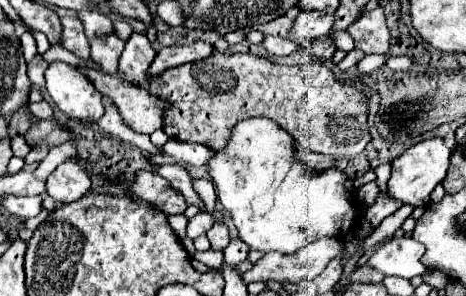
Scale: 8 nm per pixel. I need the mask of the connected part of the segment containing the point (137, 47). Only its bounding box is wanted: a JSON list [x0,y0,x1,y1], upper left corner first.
[118,29,156,87]

